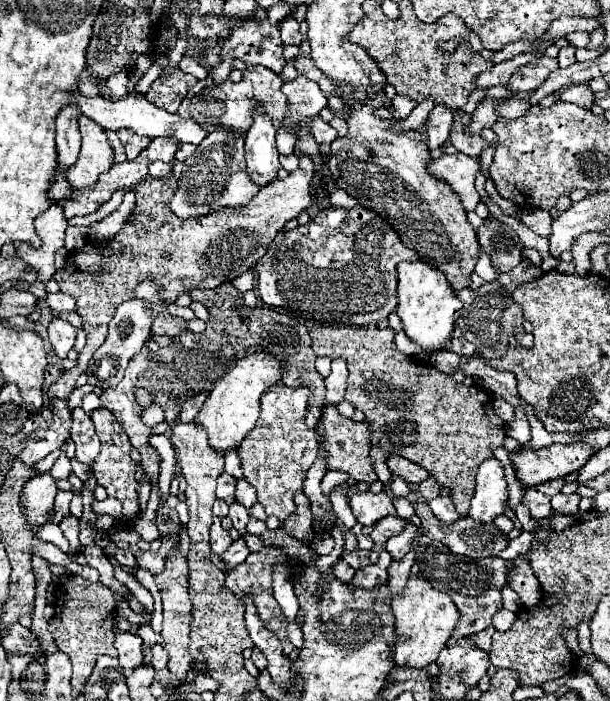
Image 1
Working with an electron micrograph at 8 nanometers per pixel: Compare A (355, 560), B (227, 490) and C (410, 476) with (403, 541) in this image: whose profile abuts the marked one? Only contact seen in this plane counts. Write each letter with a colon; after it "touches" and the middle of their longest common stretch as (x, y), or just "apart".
A: apart
B: apart
C: apart

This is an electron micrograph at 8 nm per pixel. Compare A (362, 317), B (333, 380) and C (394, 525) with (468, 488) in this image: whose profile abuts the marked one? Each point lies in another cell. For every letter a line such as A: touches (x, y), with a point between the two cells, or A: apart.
A: touches (348, 325)
B: touches (347, 375)
C: apart

